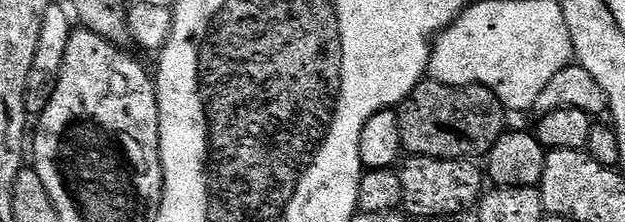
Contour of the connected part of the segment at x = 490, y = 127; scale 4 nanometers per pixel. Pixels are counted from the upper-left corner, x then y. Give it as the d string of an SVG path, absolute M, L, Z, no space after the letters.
M421 81L419 85L415 87L408 95L408 98L400 104L398 108L398 114L400 117L400 132L402 133L402 145L404 151L409 156L413 155L425 155L431 159L466 159L469 161L476 161L480 158L487 156L488 150L498 142L501 135L506 130L506 124L504 124L504 118L506 118L506 112L502 104L498 101L498 97L490 89L481 87L480 84L475 83L474 85L466 85L465 87L451 87L445 83L438 83L435 81Z

